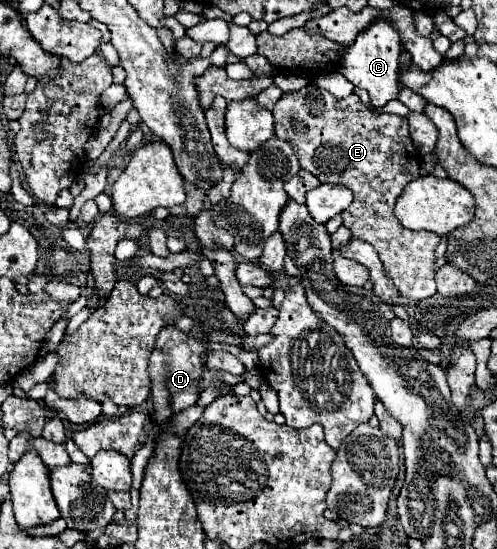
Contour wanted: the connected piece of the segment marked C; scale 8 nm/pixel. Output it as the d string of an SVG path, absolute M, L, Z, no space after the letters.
M375 21L367 31L363 31L355 45L345 51L343 65L339 67L339 73L345 75L347 81L351 81L355 87L365 89L369 93L371 105L375 109L383 109L389 101L399 97L399 55L401 55L401 43L399 35L393 29L389 21Z

